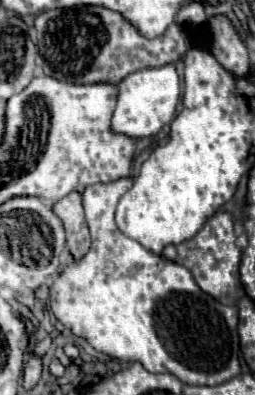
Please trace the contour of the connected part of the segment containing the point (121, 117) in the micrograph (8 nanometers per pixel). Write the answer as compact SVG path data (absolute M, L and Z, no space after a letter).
M174 64L132 72L120 82L120 94L118 94L118 106L112 118L112 130L132 138L152 136L164 124L172 122L178 100L180 100L180 80Z

